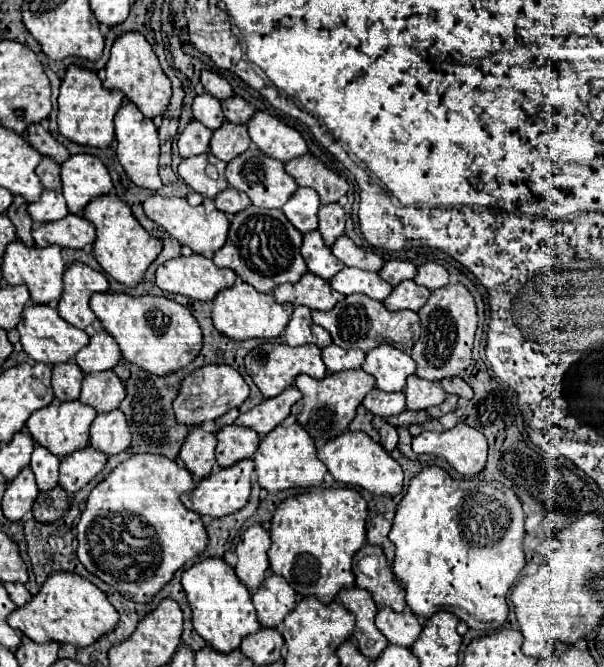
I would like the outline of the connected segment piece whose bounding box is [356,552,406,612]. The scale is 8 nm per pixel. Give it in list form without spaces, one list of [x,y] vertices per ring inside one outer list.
[[[380,552],[378,558],[378,576],[368,578],[364,574],[356,574],[356,586],[370,592],[372,600],[376,602],[378,608],[392,608],[394,612],[404,612],[406,602],[404,602],[404,590],[400,584],[396,584],[392,576],[392,568],[386,562],[386,556]]]

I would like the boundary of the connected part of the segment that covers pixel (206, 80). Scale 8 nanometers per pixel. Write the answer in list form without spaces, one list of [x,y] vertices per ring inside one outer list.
[[[202,72],[202,86],[204,86],[204,90],[208,92],[208,94],[212,94],[214,98],[218,98],[220,102],[222,100],[226,100],[228,96],[232,96],[232,88],[230,88],[230,84],[222,78],[222,76],[218,76],[218,74],[214,74],[214,72]]]

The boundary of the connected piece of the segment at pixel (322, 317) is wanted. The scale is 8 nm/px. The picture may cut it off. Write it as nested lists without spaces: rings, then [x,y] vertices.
[[[350,294],[328,312],[314,310],[312,320],[314,320],[314,324],[328,330],[328,334],[332,336],[332,342],[336,346],[356,348],[356,350],[362,350],[362,352],[368,352],[368,350],[372,350],[380,344],[392,344],[392,346],[408,352],[420,336],[420,324],[418,324],[418,314],[416,312],[412,312],[412,310],[390,312],[390,310],[384,308],[382,302],[372,300],[364,294]]]

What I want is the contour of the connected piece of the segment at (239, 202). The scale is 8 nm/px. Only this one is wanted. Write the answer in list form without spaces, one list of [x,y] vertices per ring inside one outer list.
[[[228,188],[216,196],[214,206],[224,214],[234,214],[234,212],[242,212],[244,208],[248,208],[250,200],[248,200],[248,196],[244,196],[244,192]]]

